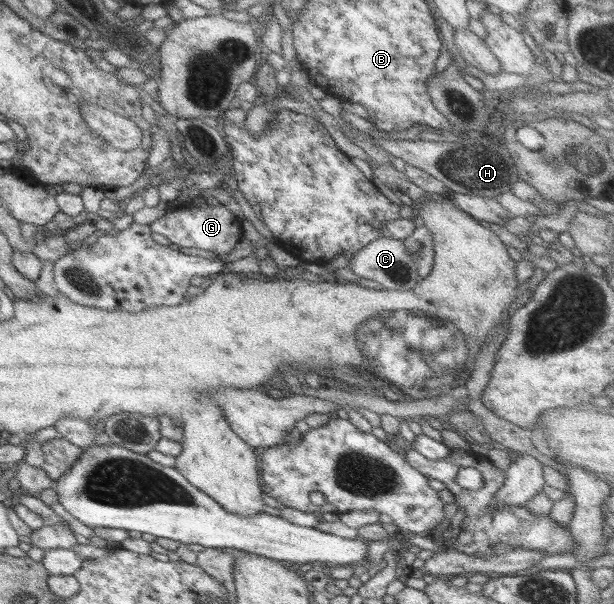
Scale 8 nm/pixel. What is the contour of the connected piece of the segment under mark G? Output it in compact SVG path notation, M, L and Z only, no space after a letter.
M184 204L181 207L169 208L162 217L147 225L152 233L165 237L170 244L178 248L196 248L202 251L210 251L214 255L226 255L234 249L234 245L242 239L241 221L230 214L228 209L221 204L210 206L208 204L195 208Z

